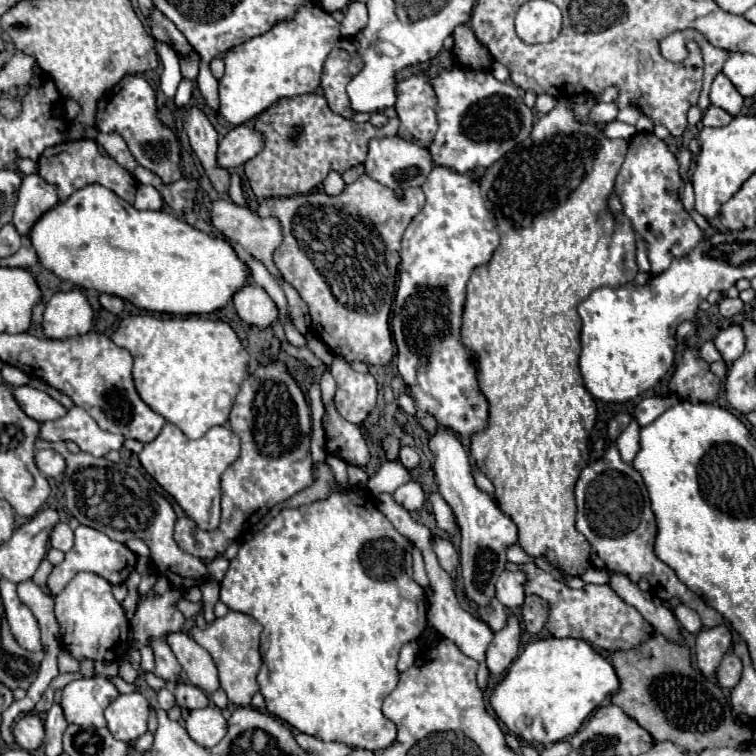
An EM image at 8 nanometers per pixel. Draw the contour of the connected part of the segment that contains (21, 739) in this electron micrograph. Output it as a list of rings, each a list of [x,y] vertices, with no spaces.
[[[28,713],[24,715],[14,727],[16,743],[26,751],[36,751],[44,741],[44,725],[38,715]]]

